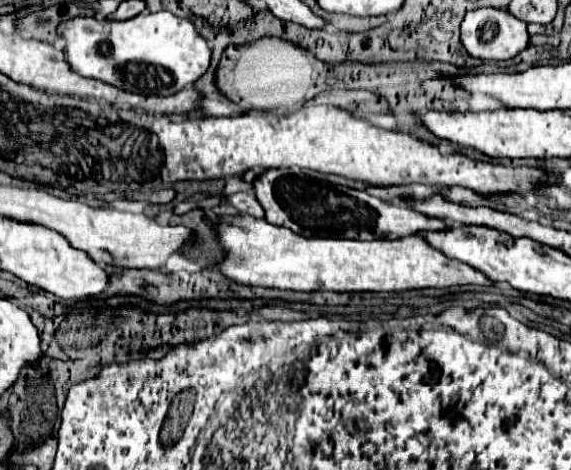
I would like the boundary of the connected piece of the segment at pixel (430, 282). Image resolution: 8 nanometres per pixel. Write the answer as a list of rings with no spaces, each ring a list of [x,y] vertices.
[[[224,216],[220,226],[216,226],[216,234],[226,252],[222,272],[238,284],[248,286],[296,292],[408,292],[470,284],[488,288],[494,284],[480,270],[428,246],[422,236],[398,238],[396,242],[304,238],[254,216]]]

